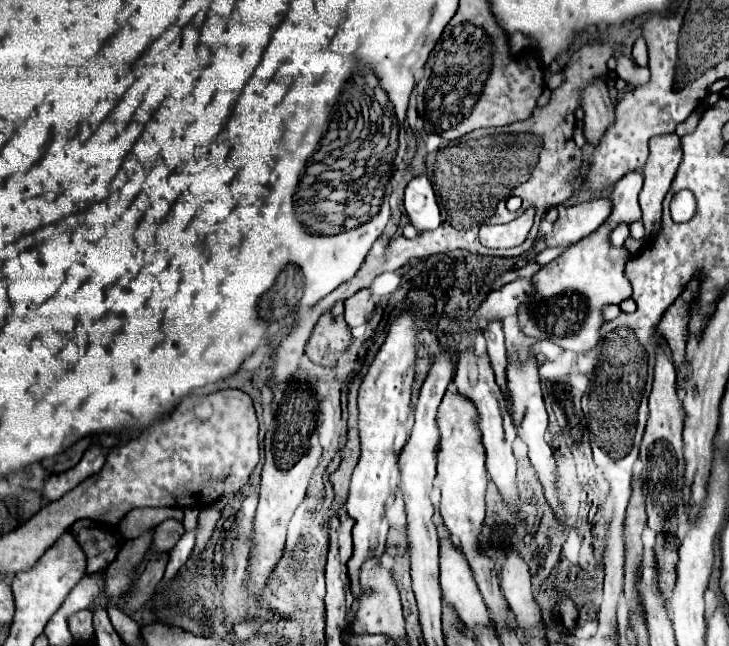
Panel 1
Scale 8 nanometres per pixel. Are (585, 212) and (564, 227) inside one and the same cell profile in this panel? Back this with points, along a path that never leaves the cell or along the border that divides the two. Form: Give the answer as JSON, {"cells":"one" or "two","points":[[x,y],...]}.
{"cells":"one","points":[[579,228]]}

